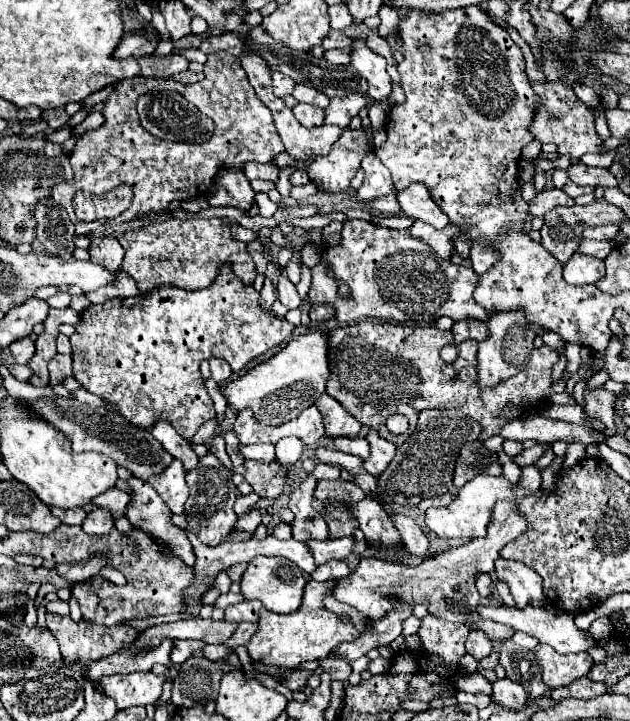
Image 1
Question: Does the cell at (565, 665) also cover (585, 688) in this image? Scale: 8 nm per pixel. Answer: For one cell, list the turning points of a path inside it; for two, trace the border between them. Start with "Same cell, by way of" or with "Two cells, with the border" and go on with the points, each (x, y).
Two cells, with the border (549, 690), (553, 688), (568, 686), (569, 684), (571, 684), (571, 682), (574, 682), (575, 680), (582, 678), (583, 676), (588, 676)

